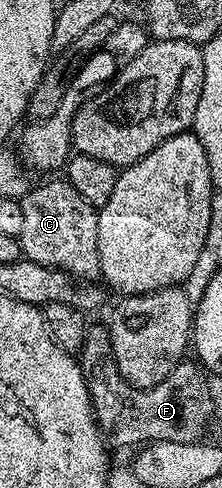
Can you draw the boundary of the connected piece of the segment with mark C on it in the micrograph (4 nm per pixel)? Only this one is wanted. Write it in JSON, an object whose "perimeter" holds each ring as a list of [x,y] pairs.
{"perimeter":[[[65,179],[36,184],[21,198],[21,235],[18,237],[22,256],[28,261],[59,269],[83,283],[100,276],[97,223],[99,210],[94,209]]]}

